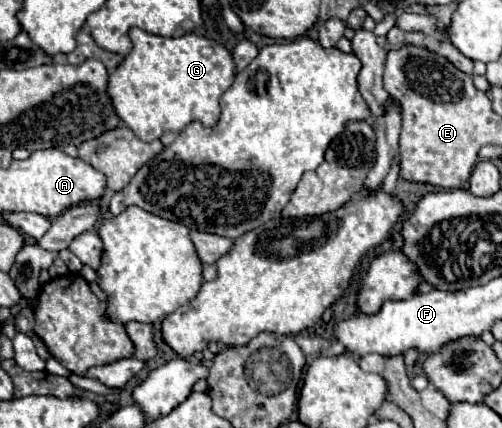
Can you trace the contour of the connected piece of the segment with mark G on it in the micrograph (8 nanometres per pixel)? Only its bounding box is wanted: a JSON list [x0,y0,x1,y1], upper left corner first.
[108,28,236,142]

